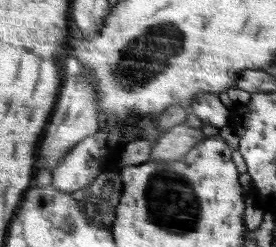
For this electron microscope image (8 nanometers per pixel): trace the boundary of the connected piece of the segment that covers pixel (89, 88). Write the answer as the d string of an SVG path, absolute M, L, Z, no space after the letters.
M85 76L71 78L63 86L61 100L59 100L57 106L59 108L57 108L57 112L53 116L51 126L49 126L49 132L47 132L47 138L45 138L45 144L43 144L43 156L41 156L43 166L49 166L49 168L57 168L67 159L67 155L77 147L77 144L81 144L81 141L85 138L91 137L93 132L99 131L97 92L95 92L93 78L85 78Z

